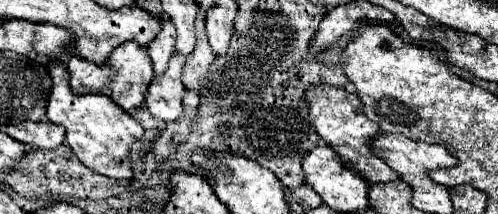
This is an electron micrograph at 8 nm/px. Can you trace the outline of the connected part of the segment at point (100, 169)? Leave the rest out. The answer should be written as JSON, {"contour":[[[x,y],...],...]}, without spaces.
{"contour":[[[62,62],[50,64],[50,76],[54,80],[54,88],[48,100],[48,120],[66,128],[66,142],[78,160],[102,176],[114,180],[130,180],[130,146],[144,136],[140,122],[126,114],[116,102],[112,102],[112,98],[104,94],[76,96],[70,90],[70,74]]]}

